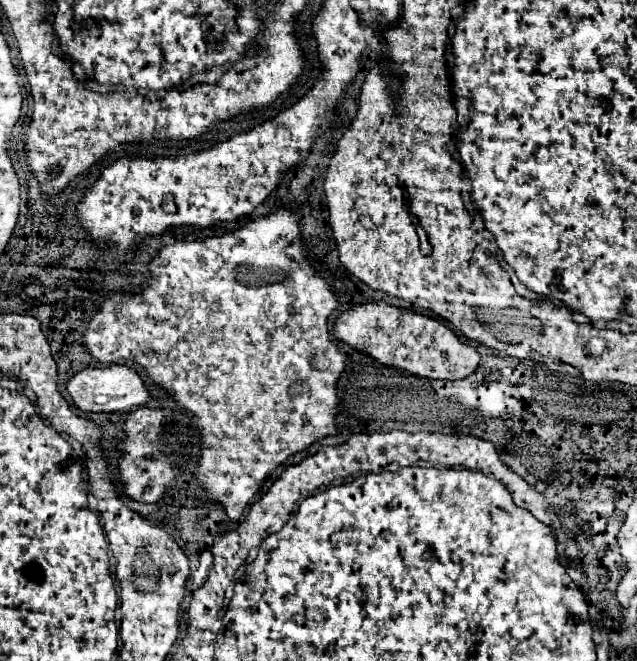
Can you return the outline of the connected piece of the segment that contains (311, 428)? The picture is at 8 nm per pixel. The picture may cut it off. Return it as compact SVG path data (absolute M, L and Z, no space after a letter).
M276 210L274 214L254 220L236 232L218 236L218 238L206 238L202 242L176 242L170 246L164 246L160 250L160 256L150 262L150 274L152 280L148 280L146 286L138 288L132 294L124 296L114 296L102 302L98 314L90 320L88 330L84 332L84 346L88 352L94 356L94 360L102 364L142 364L150 378L164 386L168 392L174 394L178 404L186 408L191 415L198 418L198 428L202 432L202 454L200 454L200 464L196 468L196 476L202 482L202 490L208 494L202 494L202 490L196 490L198 498L206 498L210 502L218 502L224 506L226 514L230 520L238 520L242 510L248 506L252 496L262 488L264 480L282 464L286 462L288 456L308 448L312 442L336 434L336 408L338 408L338 396L336 396L336 380L340 372L344 370L344 360L346 354L342 348L338 348L330 340L330 330L328 330L328 316L332 310L338 308L338 300L328 288L328 284L316 276L316 272L310 268L306 260L306 248L300 242L300 228L298 228L298 216L294 216L288 210Z

